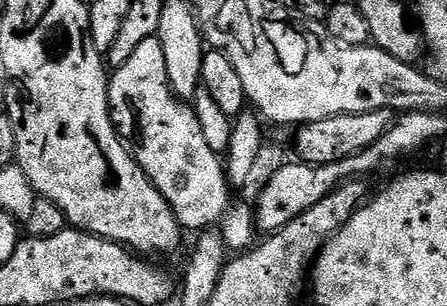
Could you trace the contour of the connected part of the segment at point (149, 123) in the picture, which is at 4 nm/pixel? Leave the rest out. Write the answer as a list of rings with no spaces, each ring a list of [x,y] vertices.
[[[158,37],[141,41],[137,53],[125,61],[125,65],[114,68],[107,84],[107,100],[111,106],[111,119],[119,136],[123,138],[141,169],[153,181],[157,193],[165,197],[169,209],[177,217],[179,226],[188,232],[200,233],[219,225],[231,207],[233,188],[227,181],[224,160],[205,141],[201,133],[201,121],[197,121],[194,106],[178,99],[169,85],[169,73],[165,69],[165,49],[161,49]]]

